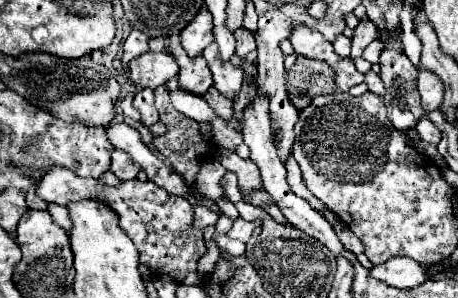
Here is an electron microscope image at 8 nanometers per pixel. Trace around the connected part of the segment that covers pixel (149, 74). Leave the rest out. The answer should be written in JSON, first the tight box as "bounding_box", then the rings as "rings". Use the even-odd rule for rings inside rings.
{"bounding_box":[129,49,177,89],"rings":[[[163,49],[159,53],[143,53],[129,63],[129,79],[137,87],[157,89],[165,85],[171,77],[177,77],[177,63],[173,55]]]}

